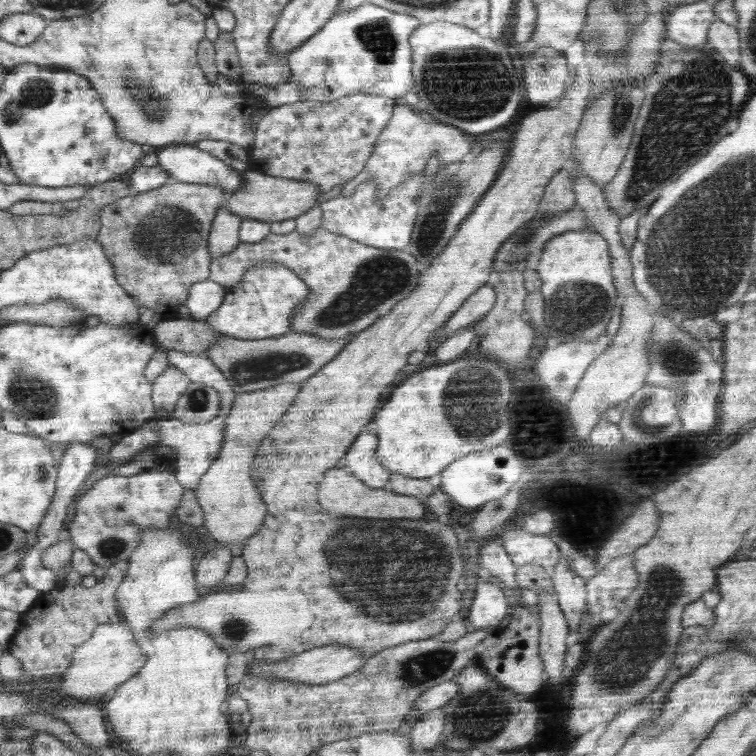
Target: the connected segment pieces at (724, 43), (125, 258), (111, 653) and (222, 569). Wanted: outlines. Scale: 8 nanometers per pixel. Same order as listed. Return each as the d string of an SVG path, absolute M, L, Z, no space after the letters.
M714 18L708 30L707 42L717 54L722 56L728 67L736 68L739 65L739 40L735 26L722 22L720 18Z
M171 181L165 186L126 196L102 209L102 228L98 240L102 241L106 254L116 268L117 281L125 287L130 297L138 301L140 307L152 308L161 314L162 320L178 318L180 305L189 300L193 285L211 276L213 257L209 251L209 233L225 193L218 187Z
M123 620L114 624L106 623L97 629L94 636L74 653L74 663L68 673L63 676L62 690L70 698L76 698L80 703L95 702L104 694L116 690L129 678L136 675L145 665L148 656L142 651L137 636Z
M219 546L206 553L195 571L198 584L207 588L217 589L218 582L228 574L232 560L230 547Z

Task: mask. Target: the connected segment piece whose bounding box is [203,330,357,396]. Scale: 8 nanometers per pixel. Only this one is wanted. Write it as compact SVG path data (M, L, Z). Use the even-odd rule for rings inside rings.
M300 332L287 333L282 337L260 338L254 340L222 336L210 346L203 356L212 360L228 381L235 396L278 386L282 382L302 384L316 374L325 364L342 352L342 348L354 339L357 334L348 338L322 339L312 334Z

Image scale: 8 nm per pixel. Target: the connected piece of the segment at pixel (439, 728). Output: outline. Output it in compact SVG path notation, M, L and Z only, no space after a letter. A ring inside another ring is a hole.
M437 708L422 714L409 733L414 752L433 748L444 732L444 722L446 722L444 708Z

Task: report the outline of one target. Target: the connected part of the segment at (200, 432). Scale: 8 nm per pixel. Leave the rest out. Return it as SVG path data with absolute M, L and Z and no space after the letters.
M222 408L217 417L205 423L186 424L176 417L158 420L158 444L176 448L177 472L175 473L177 474L177 481L184 488L196 490L200 478L216 460L216 456L222 448L222 442L224 442L226 418L228 418L228 414Z

